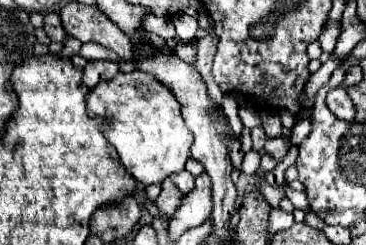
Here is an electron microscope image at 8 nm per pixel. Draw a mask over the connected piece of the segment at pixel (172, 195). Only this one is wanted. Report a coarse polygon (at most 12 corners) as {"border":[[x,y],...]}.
{"border":[[167,178],[155,200],[163,214],[173,216],[181,202],[179,188]]}

